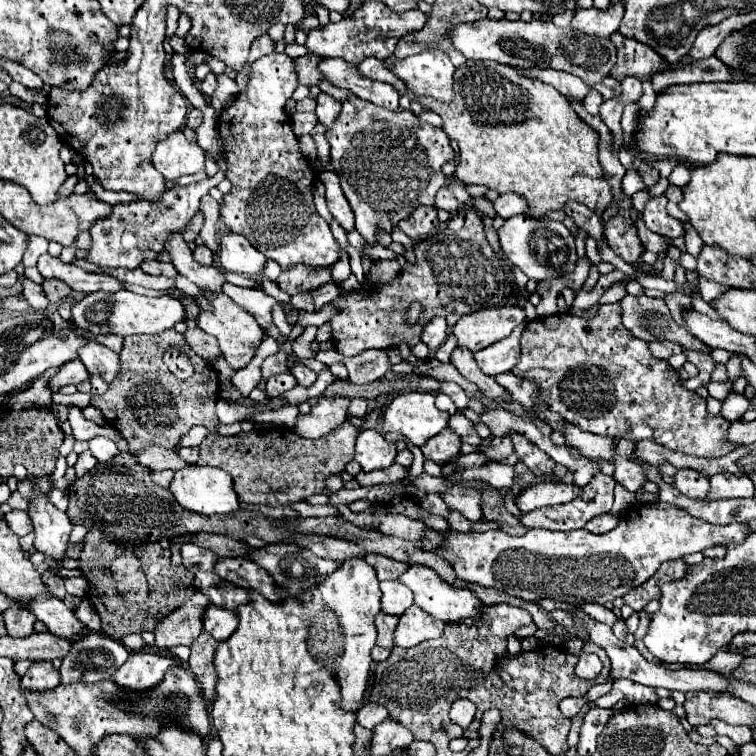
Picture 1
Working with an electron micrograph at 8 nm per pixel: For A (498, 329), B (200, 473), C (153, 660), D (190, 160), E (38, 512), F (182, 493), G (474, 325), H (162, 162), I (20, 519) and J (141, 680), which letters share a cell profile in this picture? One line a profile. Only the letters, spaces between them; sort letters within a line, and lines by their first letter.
A G
B F
C J
D H
E
I

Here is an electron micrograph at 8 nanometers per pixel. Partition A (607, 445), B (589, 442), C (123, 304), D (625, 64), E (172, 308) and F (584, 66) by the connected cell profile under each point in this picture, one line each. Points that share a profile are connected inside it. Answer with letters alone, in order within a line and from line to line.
A B
C E
D
F

